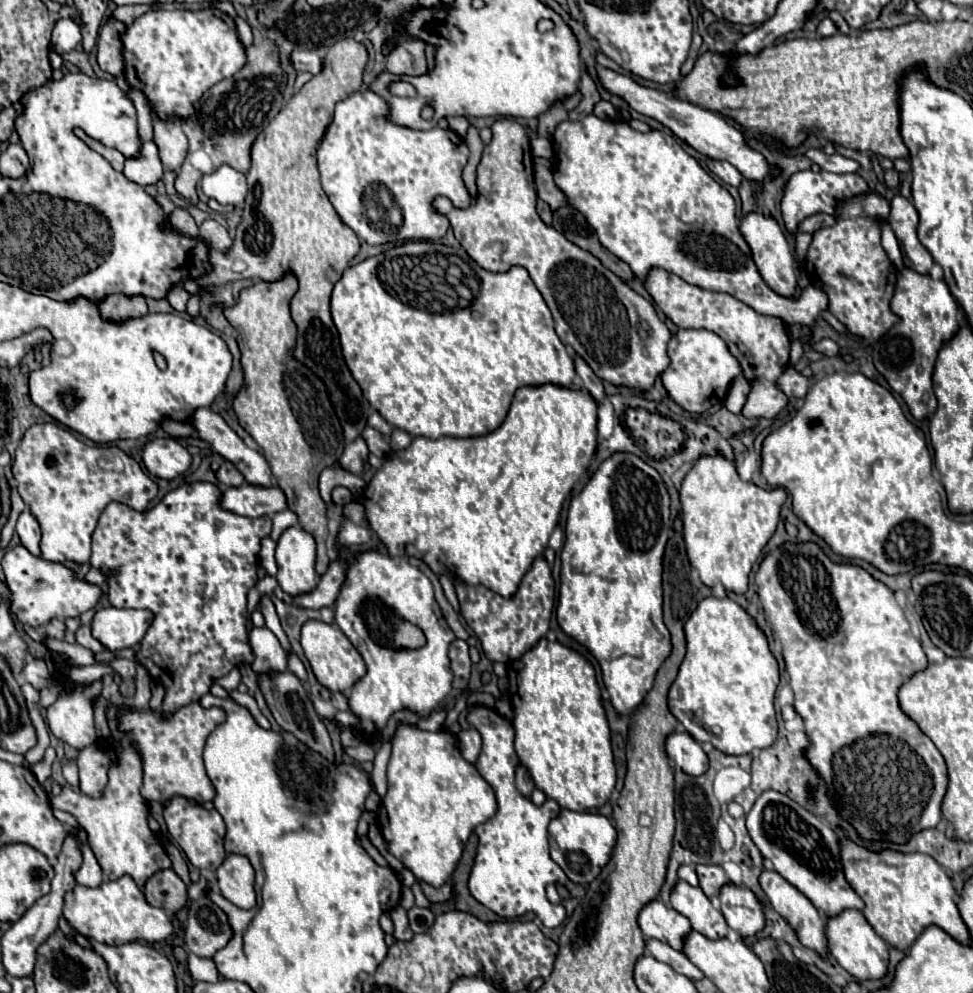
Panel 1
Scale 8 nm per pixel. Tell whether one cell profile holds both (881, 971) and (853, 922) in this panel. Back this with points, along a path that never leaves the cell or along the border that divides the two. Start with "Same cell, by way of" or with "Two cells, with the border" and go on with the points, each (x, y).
Same cell, by way of (874, 964)

